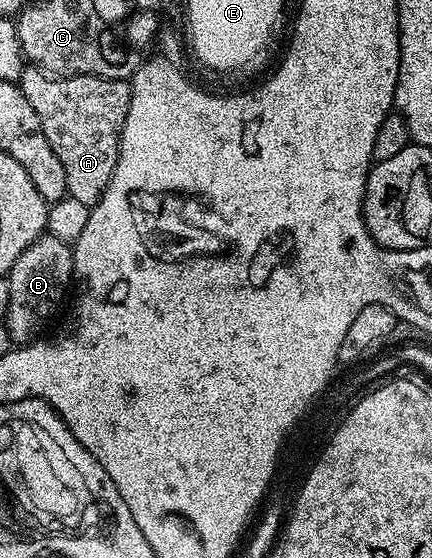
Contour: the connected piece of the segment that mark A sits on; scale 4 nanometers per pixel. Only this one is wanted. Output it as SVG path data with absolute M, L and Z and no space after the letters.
M26 65L20 80L23 96L35 108L41 121L43 136L47 136L47 144L59 156L59 164L63 164L63 176L67 176L68 197L79 200L79 204L93 207L107 188L111 176L115 172L117 150L121 147L121 129L127 116L131 86L128 81L121 82L120 77L96 78L93 74L77 74L74 78L47 76L45 71L36 66Z

